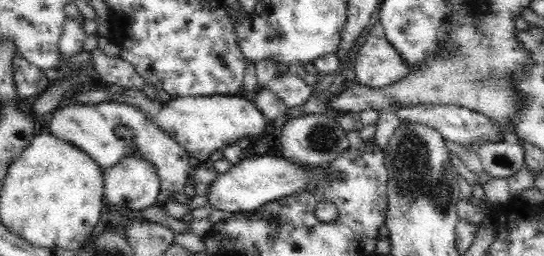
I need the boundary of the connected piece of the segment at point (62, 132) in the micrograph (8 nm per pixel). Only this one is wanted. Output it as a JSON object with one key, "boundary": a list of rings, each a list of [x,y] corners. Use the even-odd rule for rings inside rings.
{"boundary":[[[104,101],[95,105],[68,105],[56,108],[53,112],[47,133],[73,144],[75,148],[85,152],[101,169],[113,167],[123,157],[129,155],[140,155],[146,161],[150,161],[160,178],[160,192],[155,204],[165,206],[173,193],[184,191],[190,171],[189,154],[185,152],[183,146],[177,144],[135,106],[123,102]],[[121,126],[133,134],[129,140],[116,135],[115,129]]]}

